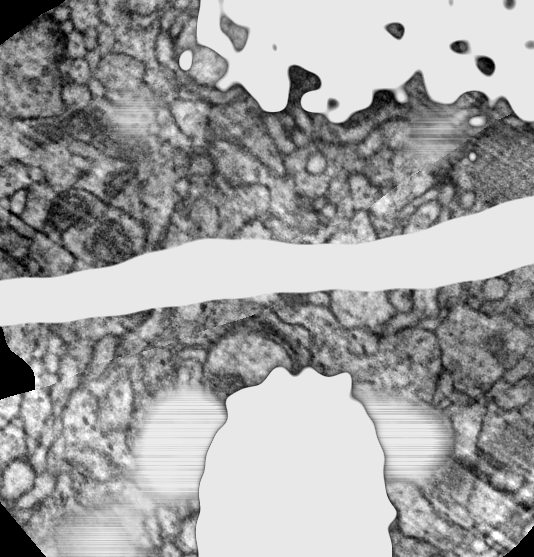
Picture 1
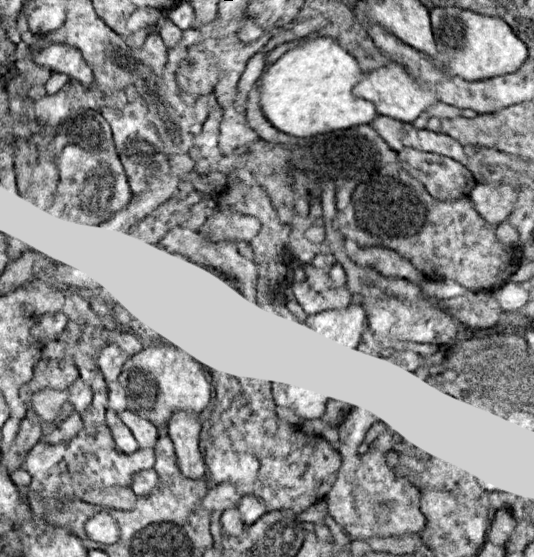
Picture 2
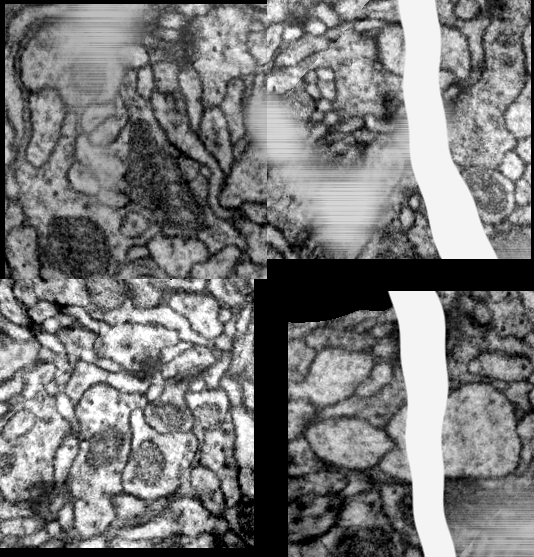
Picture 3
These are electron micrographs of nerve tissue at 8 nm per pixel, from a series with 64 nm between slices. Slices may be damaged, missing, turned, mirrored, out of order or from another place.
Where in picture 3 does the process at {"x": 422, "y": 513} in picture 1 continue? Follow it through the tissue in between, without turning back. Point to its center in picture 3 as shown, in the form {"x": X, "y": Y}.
{"x": 22, "y": 253}

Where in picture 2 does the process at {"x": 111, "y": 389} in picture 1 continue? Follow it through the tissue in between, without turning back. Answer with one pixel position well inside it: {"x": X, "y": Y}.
{"x": 44, "y": 329}

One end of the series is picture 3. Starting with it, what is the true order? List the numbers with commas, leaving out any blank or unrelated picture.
3, 2, 1

